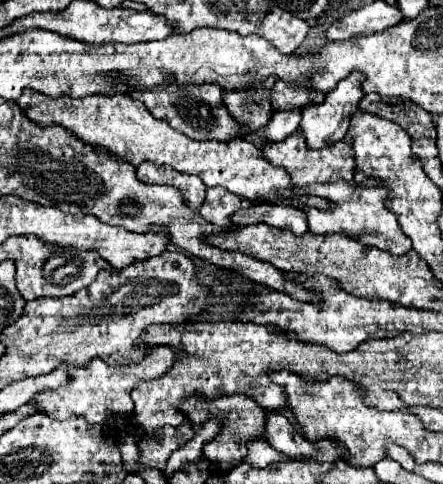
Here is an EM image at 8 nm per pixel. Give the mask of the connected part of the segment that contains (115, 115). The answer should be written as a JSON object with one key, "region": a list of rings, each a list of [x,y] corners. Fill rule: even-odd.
{"region":[[[25,88],[21,98],[17,100],[17,106],[21,108],[25,116],[29,116],[31,122],[39,126],[59,124],[71,130],[81,142],[97,150],[105,150],[107,154],[135,168],[143,162],[167,164],[167,166],[177,168],[179,172],[197,174],[205,182],[205,186],[223,186],[229,192],[247,200],[259,198],[269,204],[313,206],[311,196],[295,196],[295,198],[279,196],[279,190],[293,188],[291,176],[287,170],[277,168],[269,160],[265,160],[261,156],[261,150],[255,144],[243,138],[231,140],[231,144],[219,144],[217,140],[215,142],[191,140],[189,136],[183,136],[181,132],[173,130],[167,122],[153,118],[151,112],[145,108],[145,104],[131,96],[95,94],[95,96],[85,96],[85,98],[73,98],[73,96],[63,94],[59,98],[51,98],[33,88]]]}

